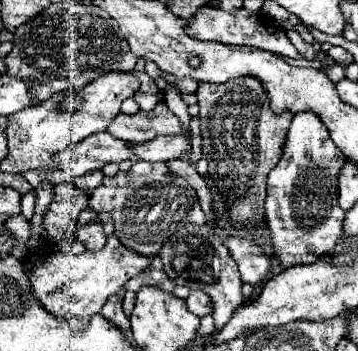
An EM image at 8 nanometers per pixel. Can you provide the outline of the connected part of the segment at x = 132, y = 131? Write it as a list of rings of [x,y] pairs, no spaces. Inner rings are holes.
[[[160,102],[151,112],[139,110],[137,114],[117,114],[117,118],[113,118],[113,122],[109,124],[107,132],[119,140],[143,144],[155,140],[157,136],[179,134],[181,124],[166,104]]]

